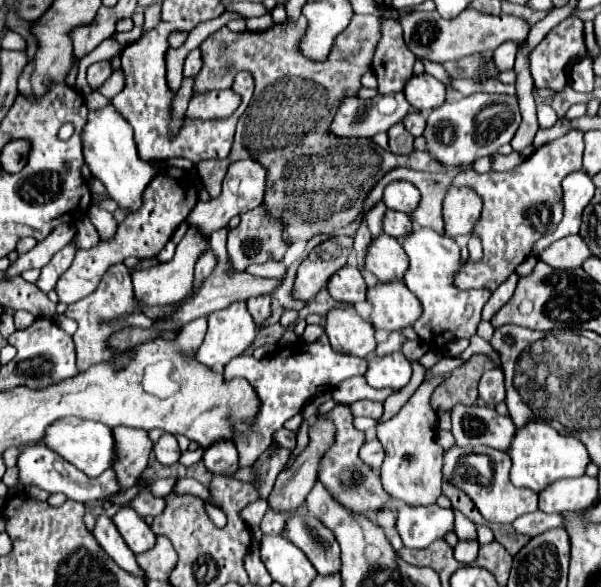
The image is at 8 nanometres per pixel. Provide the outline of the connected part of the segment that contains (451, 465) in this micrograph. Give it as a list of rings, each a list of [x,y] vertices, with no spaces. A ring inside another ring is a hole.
[[[452,446],[450,450],[446,450],[446,454],[444,454],[444,466],[442,466],[442,476],[444,476],[444,480],[452,482],[454,486],[458,486],[460,490],[464,490],[464,494],[468,494],[468,496],[472,498],[472,502],[476,504],[478,512],[480,512],[488,522],[512,524],[518,516],[528,514],[528,512],[536,512],[536,510],[538,510],[538,494],[536,494],[536,492],[512,486],[512,482],[510,482],[510,478],[508,478],[508,474],[510,474],[510,462],[504,464],[504,460],[502,460],[502,452],[496,452],[496,450],[486,448],[486,454],[488,454],[488,456],[496,456],[496,458],[492,458],[492,472],[494,472],[496,478],[490,480],[490,482],[486,484],[486,487],[484,487],[484,484],[470,482],[470,480],[466,480],[464,476],[460,476],[460,474],[456,472],[456,466],[458,466],[460,458],[464,458],[466,454],[472,454],[472,452],[476,452],[474,446],[468,446],[468,448]],[[498,454],[500,454],[500,458],[498,458]]]

